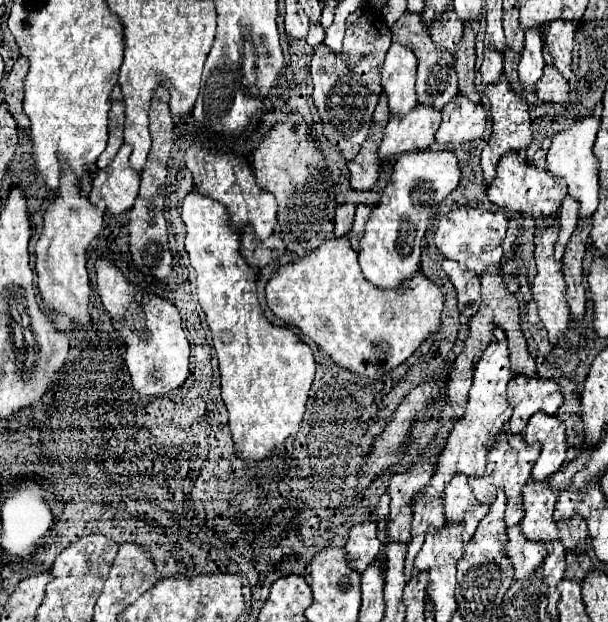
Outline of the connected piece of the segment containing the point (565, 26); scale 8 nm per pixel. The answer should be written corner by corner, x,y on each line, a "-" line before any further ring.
554,20
550,22
546,40
548,40
548,48
554,56
554,66
562,72
562,76
566,80
570,80
572,76
572,50
574,50
574,34
576,34
576,26
572,22
566,20

